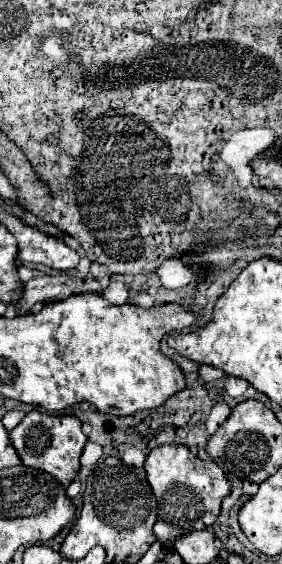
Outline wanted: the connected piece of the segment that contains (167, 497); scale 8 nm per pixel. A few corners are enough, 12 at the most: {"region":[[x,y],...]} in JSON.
{"region":[[165,444],[145,460],[163,546],[219,516],[221,466]]}

